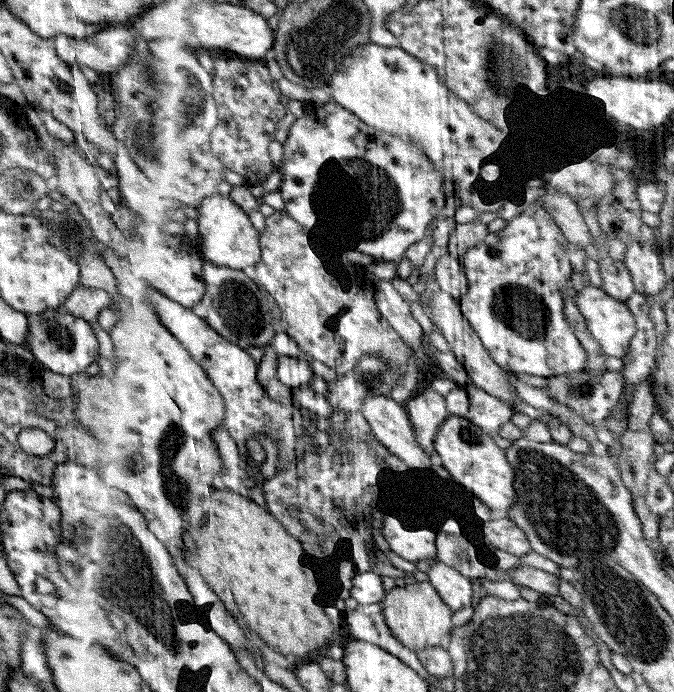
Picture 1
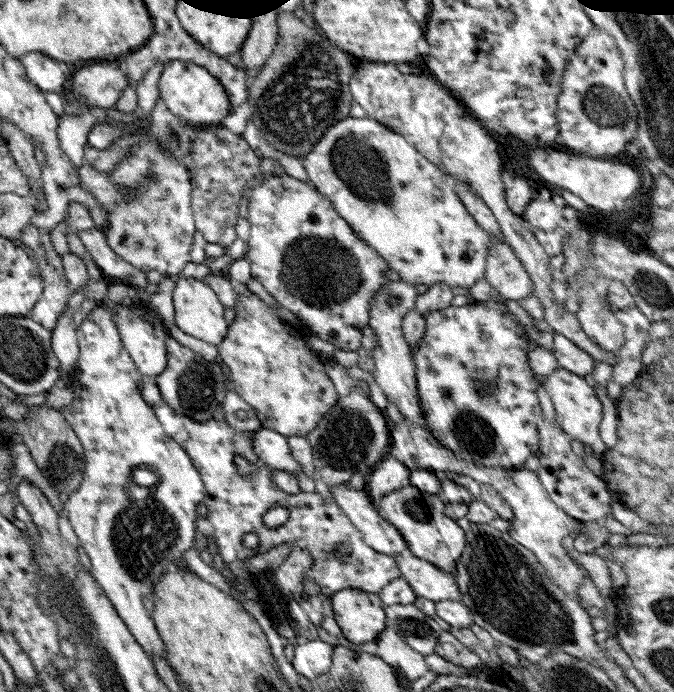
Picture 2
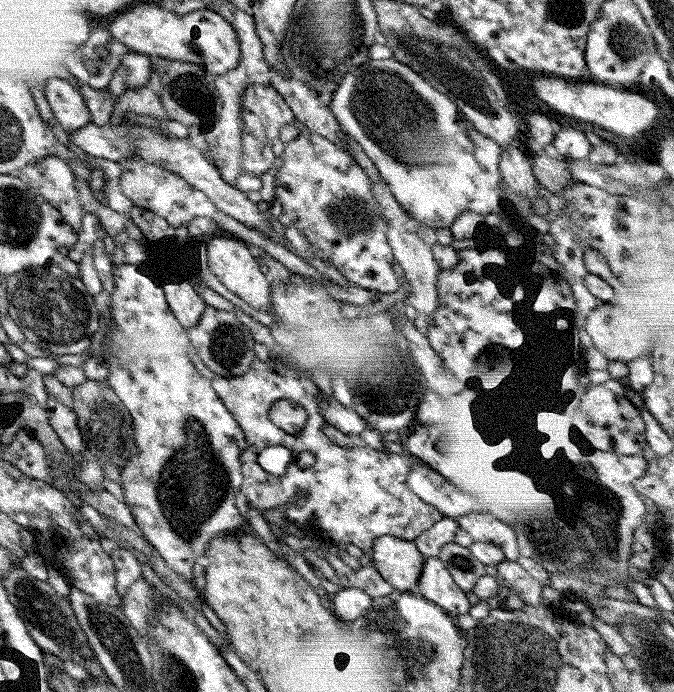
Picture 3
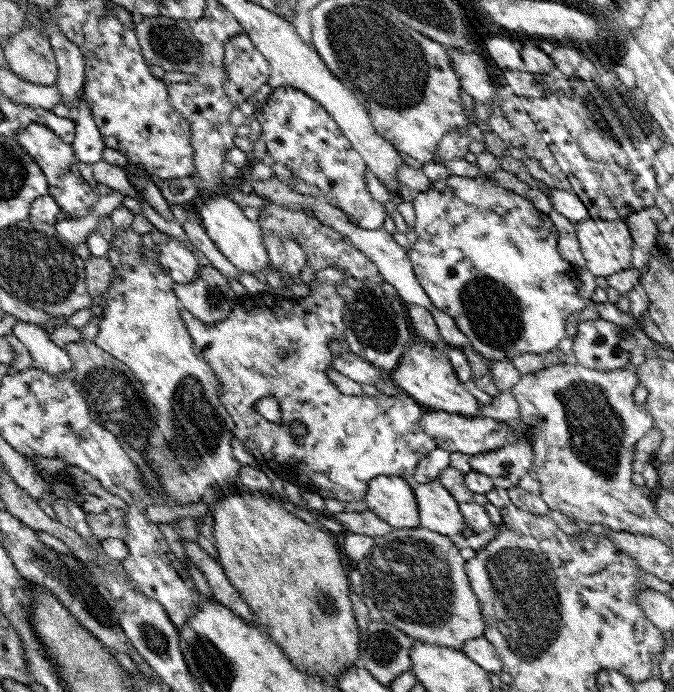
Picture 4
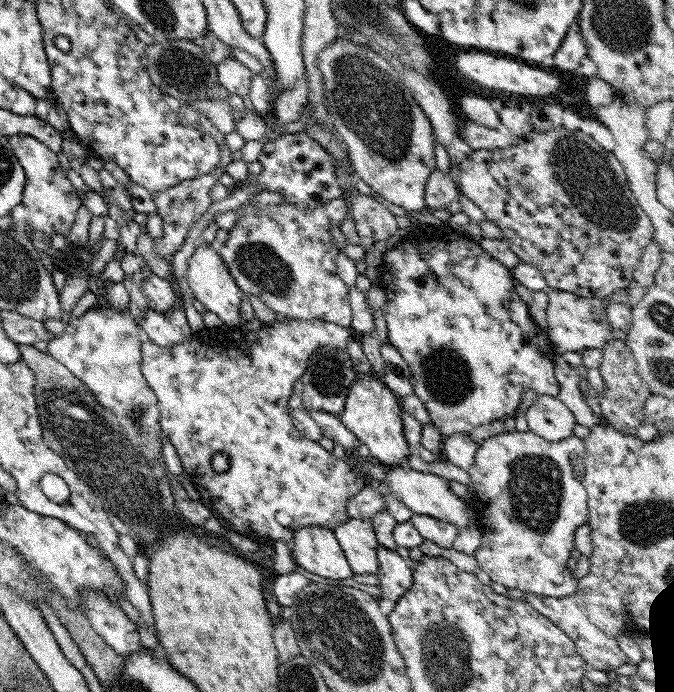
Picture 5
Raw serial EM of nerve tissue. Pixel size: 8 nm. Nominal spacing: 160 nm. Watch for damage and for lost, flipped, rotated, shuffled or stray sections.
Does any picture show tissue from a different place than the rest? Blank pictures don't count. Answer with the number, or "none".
none

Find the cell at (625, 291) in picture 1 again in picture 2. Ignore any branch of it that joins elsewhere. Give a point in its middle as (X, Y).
(570, 357)

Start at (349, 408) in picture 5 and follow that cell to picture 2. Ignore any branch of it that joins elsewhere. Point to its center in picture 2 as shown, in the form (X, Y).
(421, 518)

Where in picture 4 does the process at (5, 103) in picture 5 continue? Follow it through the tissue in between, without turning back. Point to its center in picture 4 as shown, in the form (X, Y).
(30, 95)

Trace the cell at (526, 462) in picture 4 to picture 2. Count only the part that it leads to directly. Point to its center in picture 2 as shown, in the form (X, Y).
(428, 582)

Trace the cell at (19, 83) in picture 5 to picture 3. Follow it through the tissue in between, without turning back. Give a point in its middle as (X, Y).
(66, 101)

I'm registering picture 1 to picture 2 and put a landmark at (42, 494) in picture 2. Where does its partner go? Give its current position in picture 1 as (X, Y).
(87, 473)

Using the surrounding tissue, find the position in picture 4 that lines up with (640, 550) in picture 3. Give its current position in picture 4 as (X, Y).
(643, 469)

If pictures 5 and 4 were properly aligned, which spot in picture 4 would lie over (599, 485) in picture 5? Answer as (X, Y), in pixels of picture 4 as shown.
(653, 404)

